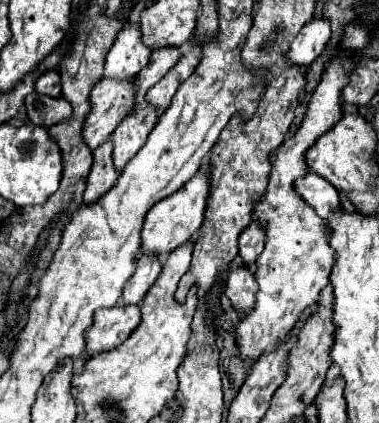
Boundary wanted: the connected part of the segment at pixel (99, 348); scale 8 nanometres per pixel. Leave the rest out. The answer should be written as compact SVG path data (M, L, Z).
M118 306L118 308L106 308L98 310L94 314L94 324L86 332L86 354L100 354L104 350L112 350L118 344L122 344L128 334L132 334L140 324L140 306Z

